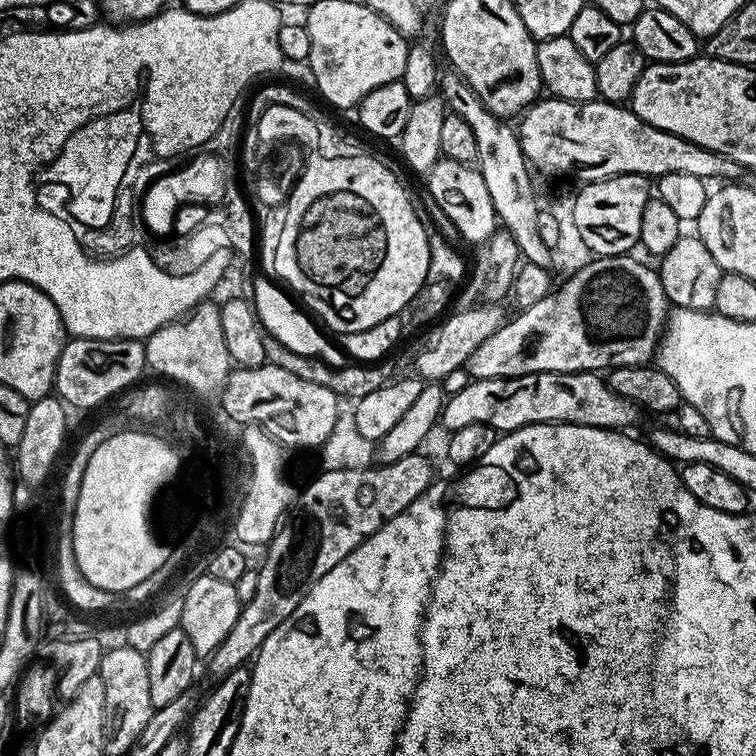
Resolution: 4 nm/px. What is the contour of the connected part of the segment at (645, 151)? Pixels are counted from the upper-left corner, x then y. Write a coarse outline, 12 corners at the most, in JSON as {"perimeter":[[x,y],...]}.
{"perimeter":[[537,99],[519,117],[533,169],[736,178],[740,165],[631,107]]}

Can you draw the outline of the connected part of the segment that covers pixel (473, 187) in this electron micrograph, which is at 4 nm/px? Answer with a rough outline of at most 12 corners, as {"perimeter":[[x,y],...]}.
{"perimeter":[[441,158],[428,192],[456,232],[483,245],[497,231],[479,167]]}

